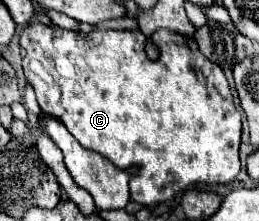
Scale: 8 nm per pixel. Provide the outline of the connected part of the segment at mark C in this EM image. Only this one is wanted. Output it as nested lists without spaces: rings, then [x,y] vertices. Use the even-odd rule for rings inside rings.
[[[31,23],[29,27],[23,29],[21,33],[21,47],[27,51],[27,55],[23,57],[23,71],[25,71],[25,79],[27,83],[33,87],[35,95],[37,95],[37,103],[41,107],[43,113],[59,117],[65,127],[69,129],[69,133],[85,147],[91,151],[101,153],[103,157],[107,157],[115,167],[125,169],[129,165],[139,165],[139,173],[133,175],[133,179],[129,181],[129,189],[131,189],[131,199],[143,205],[151,205],[151,203],[161,203],[171,199],[177,191],[187,189],[189,185],[195,183],[231,183],[235,181],[235,177],[239,175],[239,141],[241,141],[241,115],[237,113],[235,105],[233,105],[233,95],[231,89],[227,85],[227,79],[221,75],[223,71],[219,67],[213,65],[205,65],[201,67],[199,63],[199,49],[197,43],[191,37],[179,35],[169,31],[169,41],[163,41],[159,37],[159,33],[147,37],[143,33],[135,33],[135,31],[93,31],[89,33],[89,39],[79,39],[71,29],[61,29],[55,25],[41,25],[41,23]],[[149,41],[155,41],[155,45],[161,51],[159,61],[151,61],[145,53],[145,45]]]

